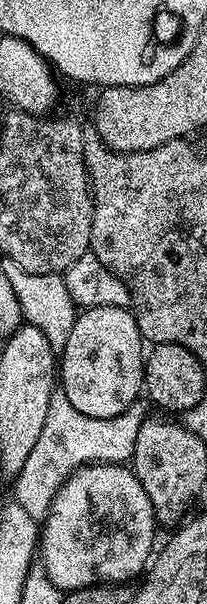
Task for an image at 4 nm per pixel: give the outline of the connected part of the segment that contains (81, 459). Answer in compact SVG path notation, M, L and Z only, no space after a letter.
M61 393L50 397L48 417L44 417L44 429L40 429L40 437L16 476L18 482L17 502L23 505L30 503L49 504L54 492L62 485L62 480L71 471L91 463L120 463L133 460L136 433L140 429L143 416L127 410L114 419L93 419L76 409Z

